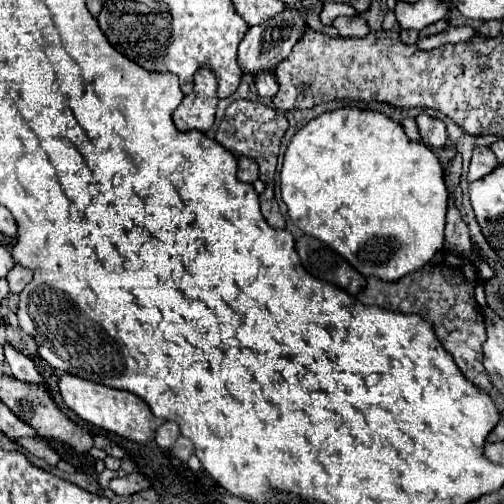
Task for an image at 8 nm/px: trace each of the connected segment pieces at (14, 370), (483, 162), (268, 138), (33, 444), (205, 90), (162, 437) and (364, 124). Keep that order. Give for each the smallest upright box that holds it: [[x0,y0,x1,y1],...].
[[3,344,45,386],[469,146,497,182],[215,100,289,228],[15,436,61,466],[173,68,217,132],[155,422,179,448],[281,108,449,282]]

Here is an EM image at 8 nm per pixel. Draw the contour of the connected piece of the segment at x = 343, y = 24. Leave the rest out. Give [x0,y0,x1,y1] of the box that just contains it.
[333,16,369,38]

